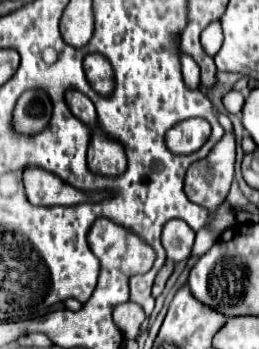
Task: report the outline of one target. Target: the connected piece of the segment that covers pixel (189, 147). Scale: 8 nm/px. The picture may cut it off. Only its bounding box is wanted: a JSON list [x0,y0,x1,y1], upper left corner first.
[165,118,210,153]

